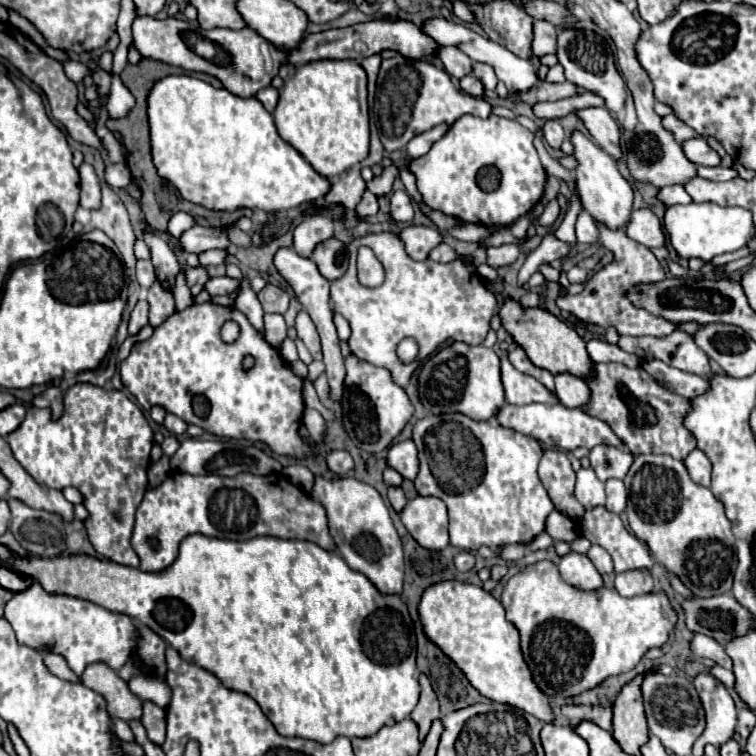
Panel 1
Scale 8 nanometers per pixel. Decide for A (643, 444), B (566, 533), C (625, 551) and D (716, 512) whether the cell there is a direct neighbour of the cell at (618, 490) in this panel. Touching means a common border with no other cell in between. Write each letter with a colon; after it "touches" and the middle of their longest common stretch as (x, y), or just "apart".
A: apart
B: apart
C: touches (611, 511)
D: touches (627, 496)

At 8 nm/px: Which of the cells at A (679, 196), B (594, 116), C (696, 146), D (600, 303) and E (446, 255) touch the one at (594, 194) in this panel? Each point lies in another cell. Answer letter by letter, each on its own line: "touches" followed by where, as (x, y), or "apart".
A: apart
B: touches (603, 149)
C: apart
D: touches (610, 228)
E: apart

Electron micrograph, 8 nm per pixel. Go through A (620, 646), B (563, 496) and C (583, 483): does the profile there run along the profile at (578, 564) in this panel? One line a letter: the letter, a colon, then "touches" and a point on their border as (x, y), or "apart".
A: touches (573, 585)
B: apart
C: apart

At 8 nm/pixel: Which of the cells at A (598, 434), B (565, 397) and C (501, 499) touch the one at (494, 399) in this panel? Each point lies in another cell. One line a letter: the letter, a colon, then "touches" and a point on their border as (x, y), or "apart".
A: touches (499, 411)
B: apart
C: touches (463, 414)

